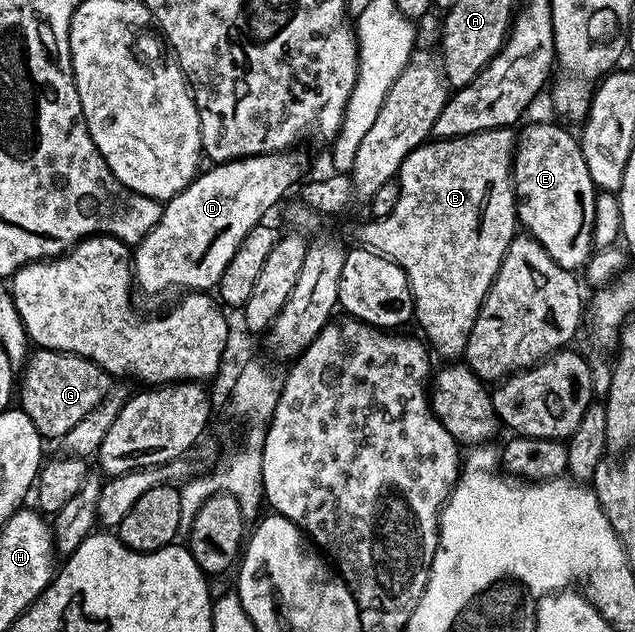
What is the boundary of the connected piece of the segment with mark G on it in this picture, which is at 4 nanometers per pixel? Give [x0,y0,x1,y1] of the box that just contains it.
[16,348,111,438]

